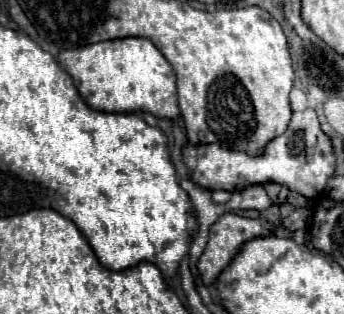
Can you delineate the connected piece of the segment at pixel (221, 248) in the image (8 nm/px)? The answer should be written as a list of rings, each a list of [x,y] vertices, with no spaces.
[[[233,212],[221,214],[209,230],[209,242],[197,262],[197,270],[201,274],[203,284],[215,282],[219,272],[239,252],[243,242],[269,234],[273,234],[273,224],[265,220],[251,220],[245,216],[237,216]]]

